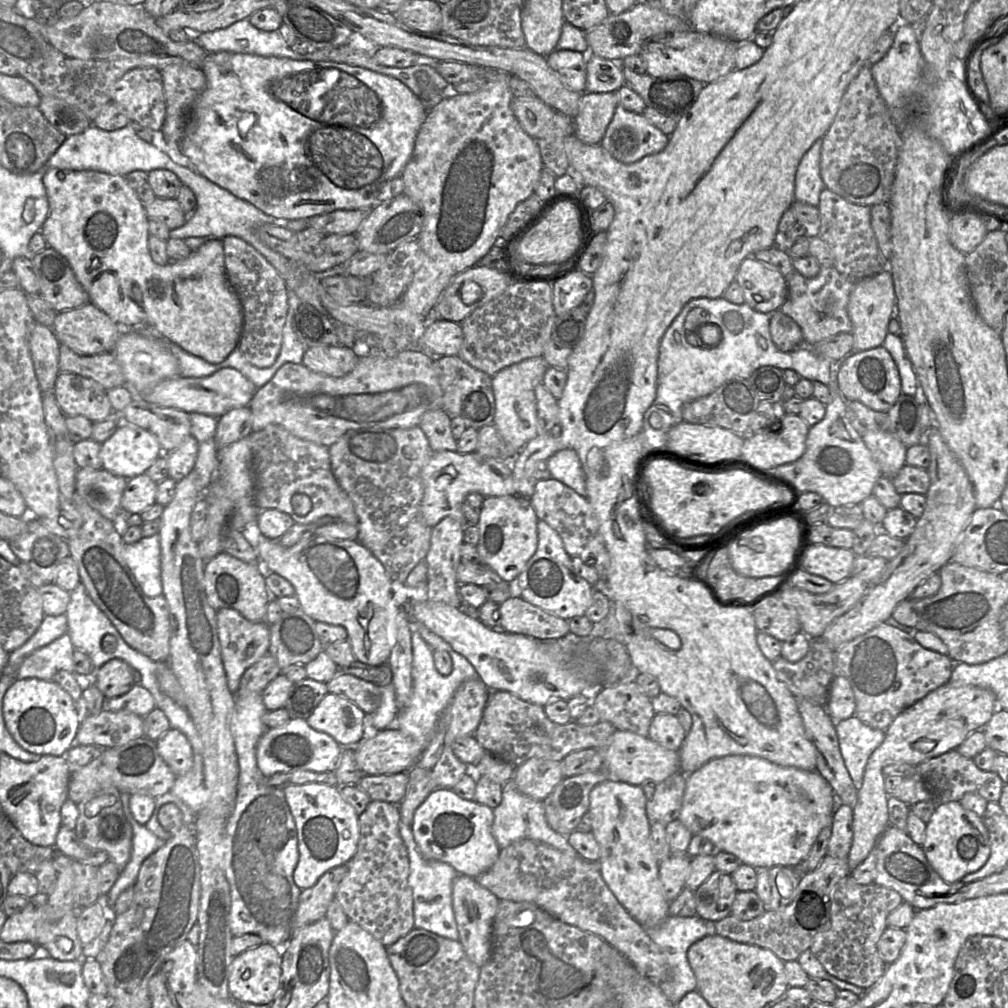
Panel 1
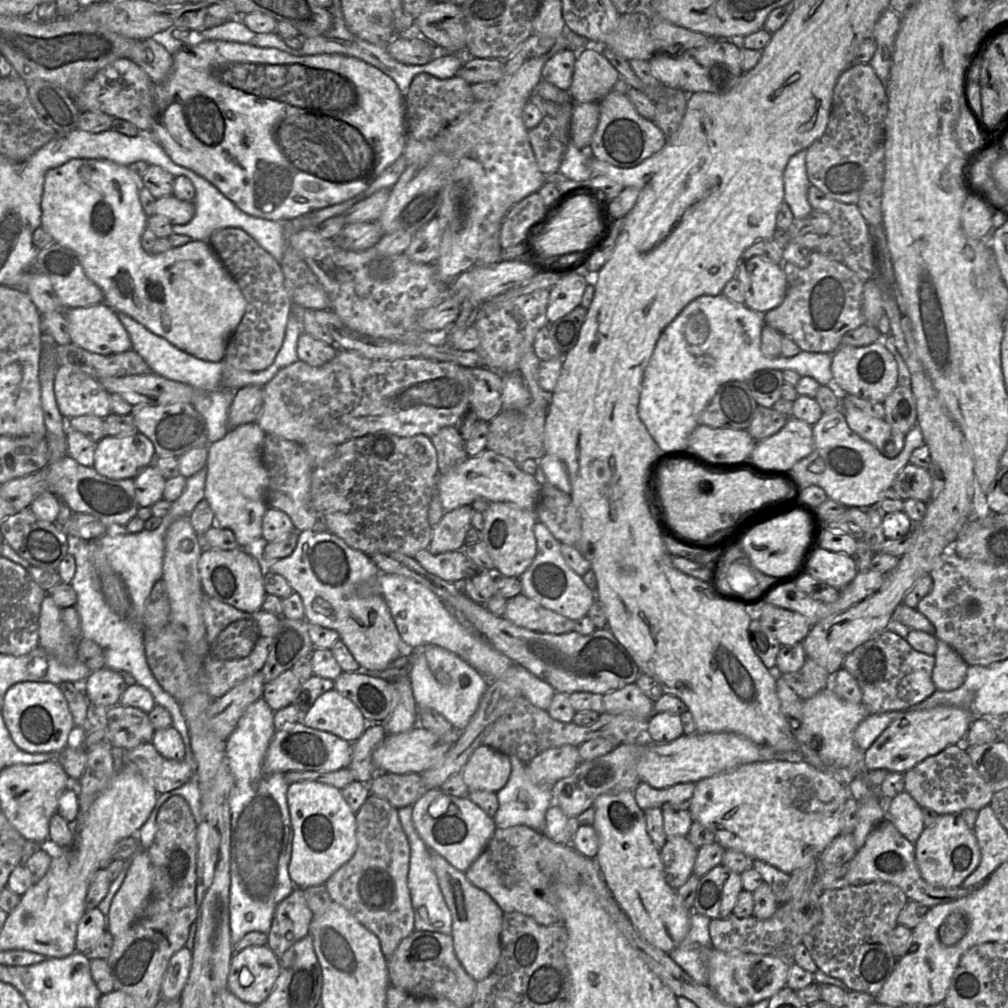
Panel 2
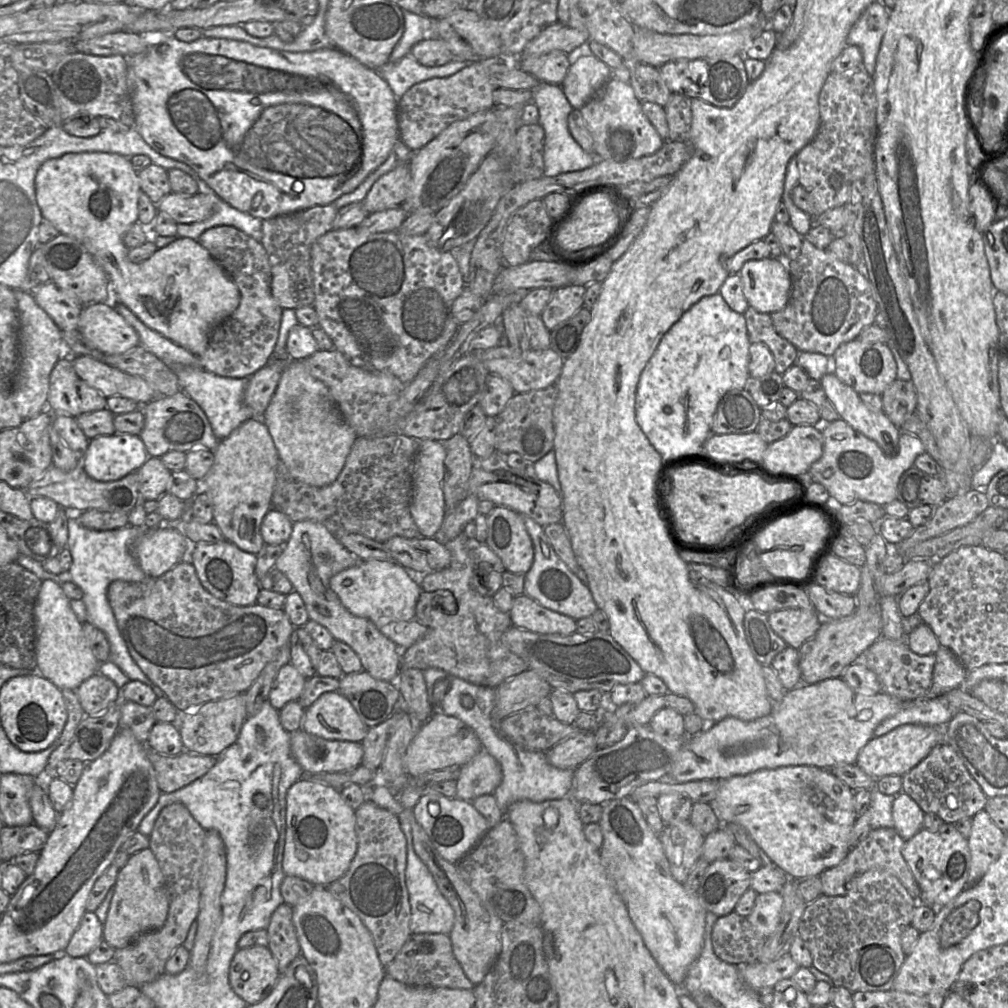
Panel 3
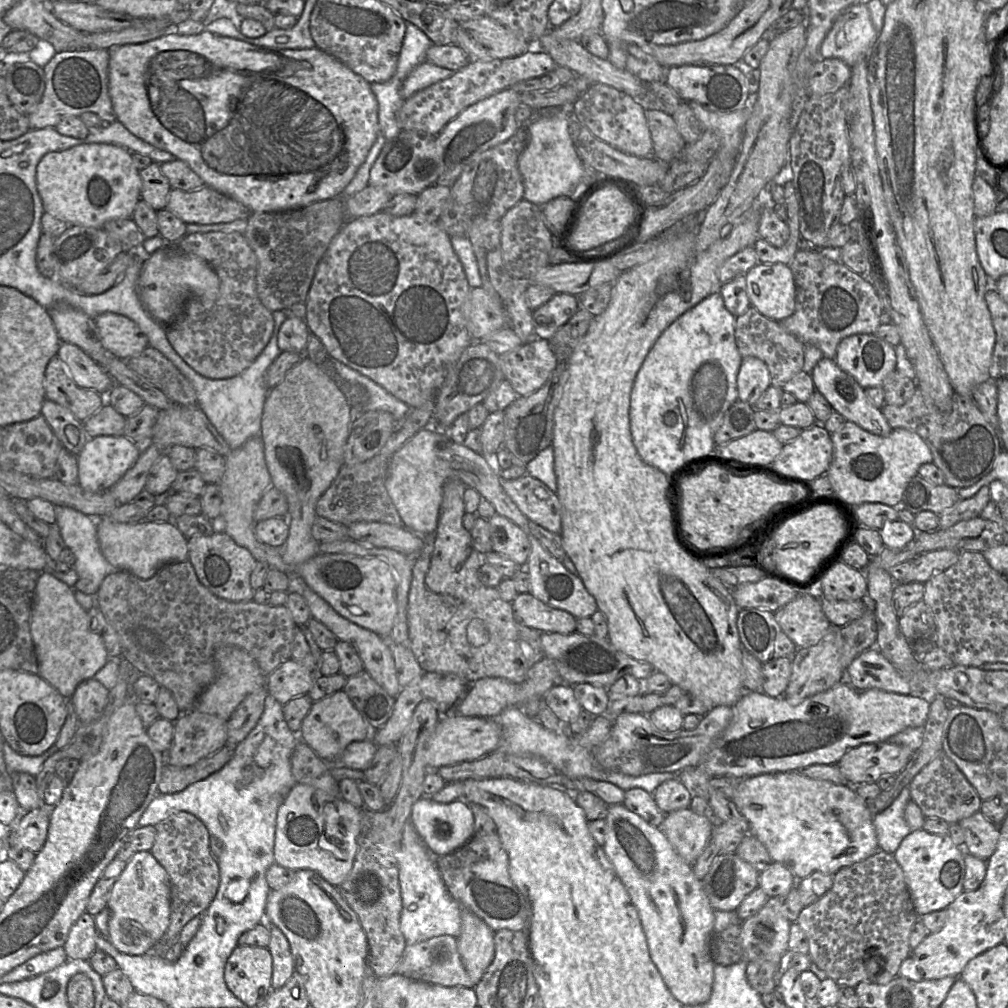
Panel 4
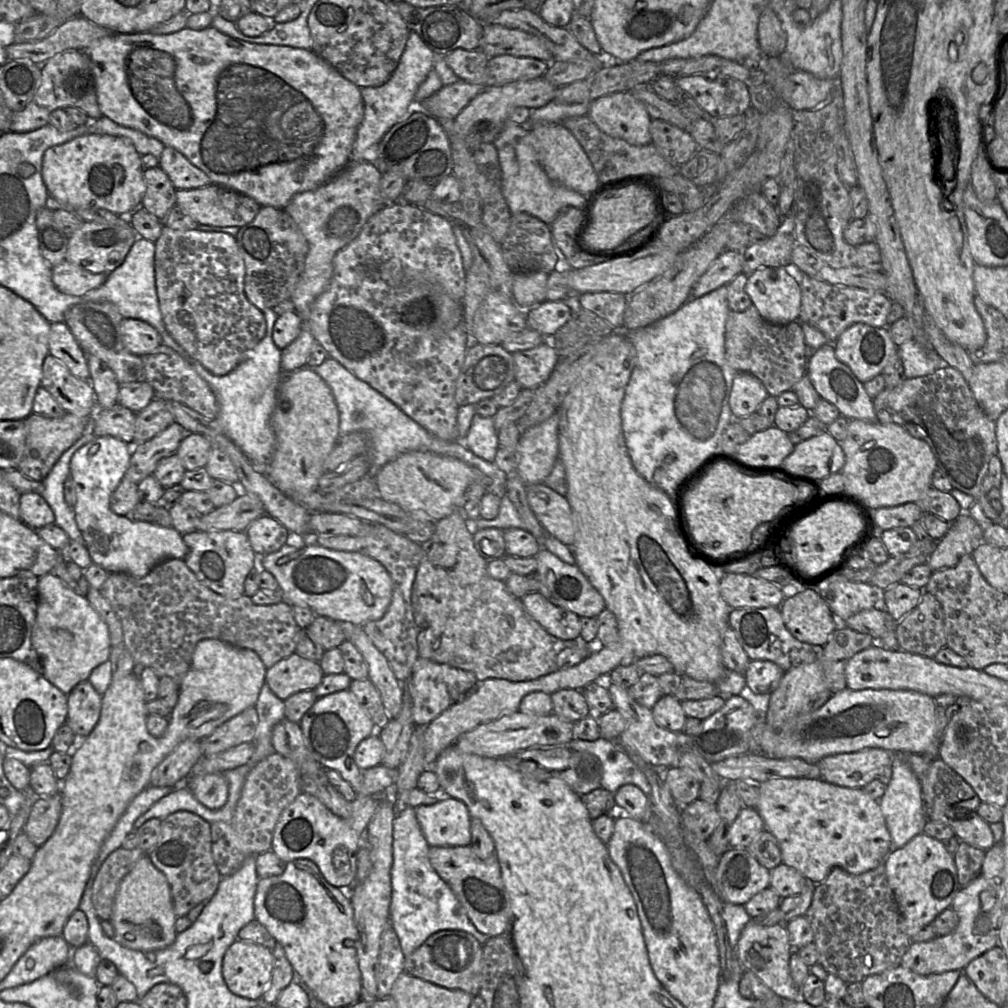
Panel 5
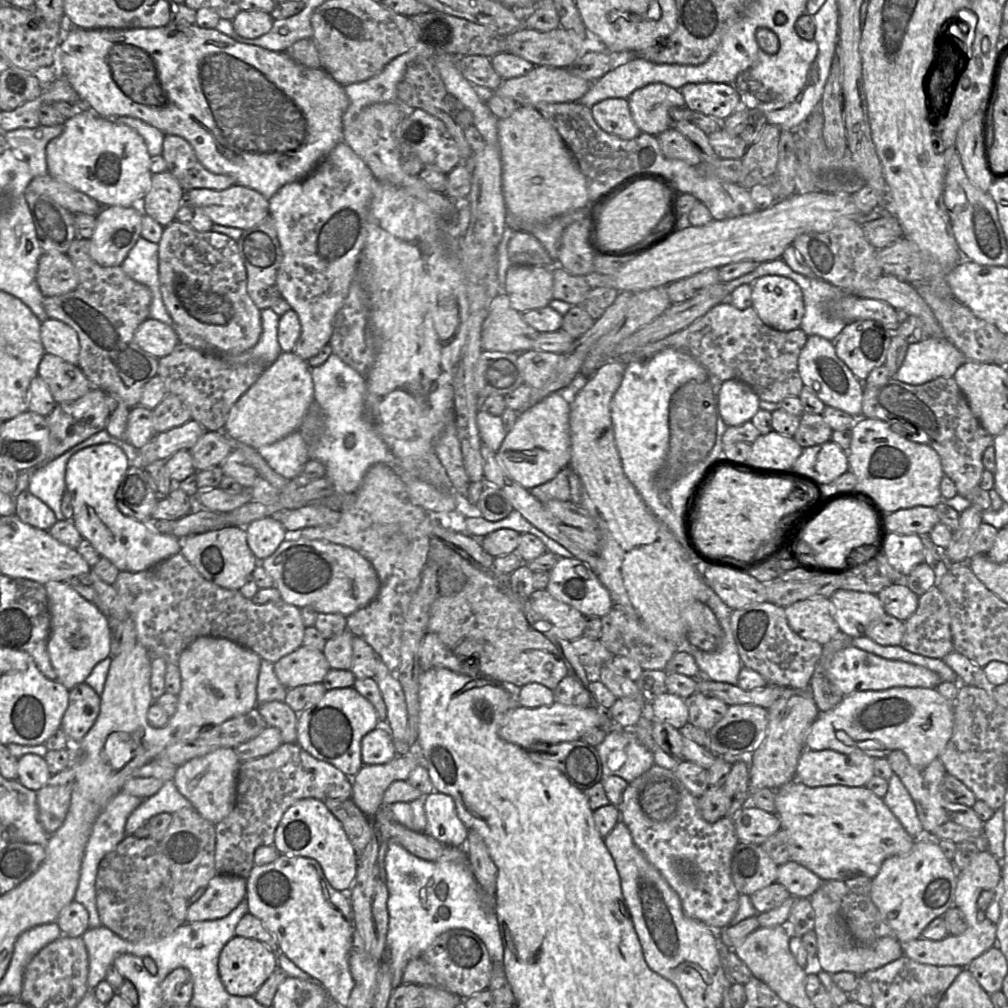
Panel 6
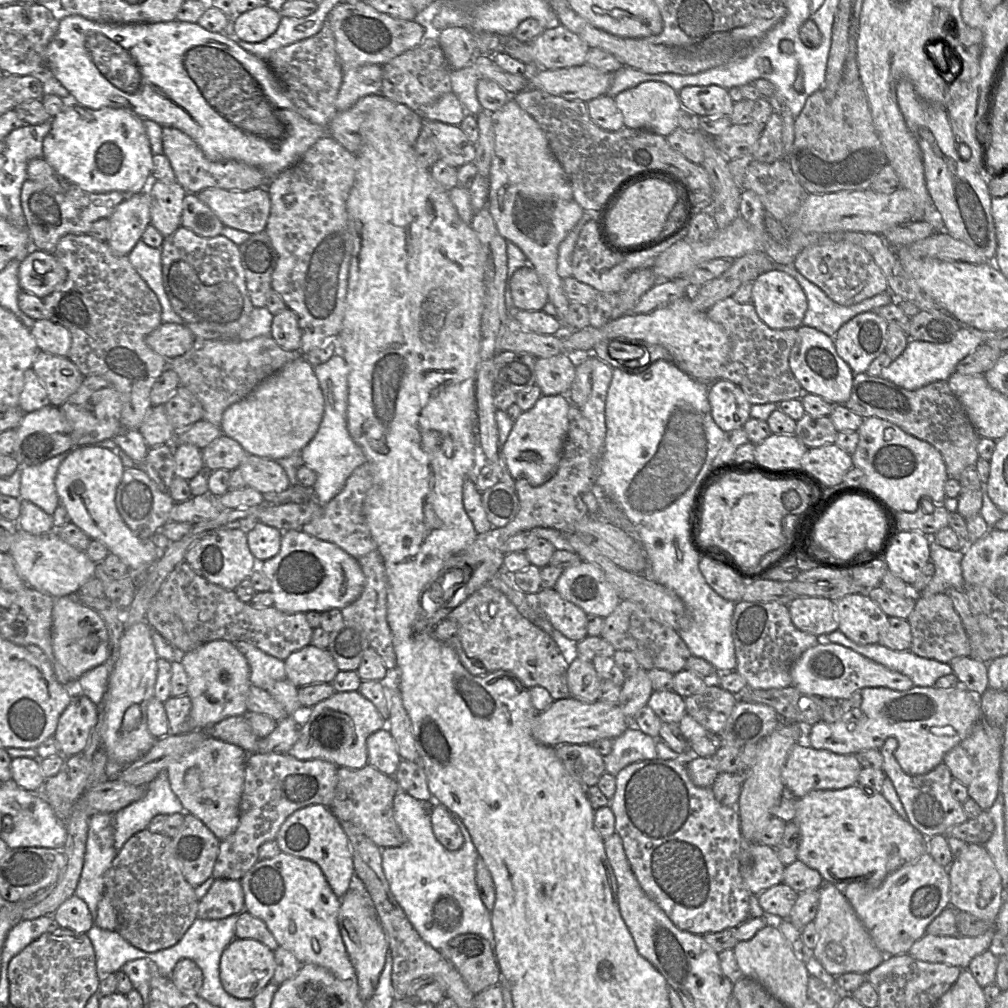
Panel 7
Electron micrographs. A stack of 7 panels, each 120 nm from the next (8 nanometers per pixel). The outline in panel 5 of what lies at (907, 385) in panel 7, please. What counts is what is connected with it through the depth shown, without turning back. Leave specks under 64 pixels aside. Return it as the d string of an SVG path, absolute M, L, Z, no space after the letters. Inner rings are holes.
M914 340L898 346L897 353L902 360L907 379L932 374L945 365L931 346L923 347Z

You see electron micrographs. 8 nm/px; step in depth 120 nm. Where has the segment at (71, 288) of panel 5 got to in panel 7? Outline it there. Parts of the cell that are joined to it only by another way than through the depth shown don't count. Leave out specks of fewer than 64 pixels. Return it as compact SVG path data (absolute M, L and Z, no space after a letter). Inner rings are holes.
M31 248L20 263L18 279L21 290L45 297L66 281L67 271L52 253Z

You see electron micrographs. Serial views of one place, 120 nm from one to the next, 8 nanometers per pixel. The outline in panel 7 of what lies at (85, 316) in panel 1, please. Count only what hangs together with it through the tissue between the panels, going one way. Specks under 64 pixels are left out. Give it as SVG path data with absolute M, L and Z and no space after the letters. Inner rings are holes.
M162 322L146 337L147 345L168 361L182 356L196 340L193 333L184 325Z

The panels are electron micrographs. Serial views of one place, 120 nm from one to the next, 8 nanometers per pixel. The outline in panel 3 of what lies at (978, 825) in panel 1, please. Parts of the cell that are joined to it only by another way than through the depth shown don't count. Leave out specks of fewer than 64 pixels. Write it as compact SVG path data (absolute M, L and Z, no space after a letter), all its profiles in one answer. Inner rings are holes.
M944 822L937 830L922 828L904 842L901 852L919 885L918 902L937 909L950 902L967 886L970 869L968 841L952 823Z

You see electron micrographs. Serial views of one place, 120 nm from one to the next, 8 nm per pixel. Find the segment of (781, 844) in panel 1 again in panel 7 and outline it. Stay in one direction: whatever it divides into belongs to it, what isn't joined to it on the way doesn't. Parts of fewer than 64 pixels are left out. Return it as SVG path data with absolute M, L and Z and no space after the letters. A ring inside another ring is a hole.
M857 784L839 790L815 790L798 798L793 821L801 833L797 859L818 871L824 883L838 887L863 882L876 888L889 874L927 852L929 838L900 817L880 793Z

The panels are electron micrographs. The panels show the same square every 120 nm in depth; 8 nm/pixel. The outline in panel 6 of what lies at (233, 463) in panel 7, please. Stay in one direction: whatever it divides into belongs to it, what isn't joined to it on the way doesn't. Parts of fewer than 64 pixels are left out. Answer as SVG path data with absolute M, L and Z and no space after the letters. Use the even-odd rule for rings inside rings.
M208 431L189 451L195 470L202 471L219 467L233 449L229 444L229 437L224 431Z

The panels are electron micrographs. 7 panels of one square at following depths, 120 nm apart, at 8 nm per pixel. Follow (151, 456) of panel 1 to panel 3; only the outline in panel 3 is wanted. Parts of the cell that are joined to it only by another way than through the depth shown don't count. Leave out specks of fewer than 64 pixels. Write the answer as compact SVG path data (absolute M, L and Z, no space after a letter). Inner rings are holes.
M115 433L90 440L81 465L94 480L110 482L138 471L148 457L140 435Z

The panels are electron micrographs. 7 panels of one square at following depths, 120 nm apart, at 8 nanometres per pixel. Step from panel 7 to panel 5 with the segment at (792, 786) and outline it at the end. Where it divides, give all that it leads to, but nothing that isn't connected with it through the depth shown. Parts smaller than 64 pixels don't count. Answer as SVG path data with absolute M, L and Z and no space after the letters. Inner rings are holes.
M864 748L850 753L829 755L815 763L820 770L820 779L841 787L863 788L886 766L891 766L893 753L882 748Z

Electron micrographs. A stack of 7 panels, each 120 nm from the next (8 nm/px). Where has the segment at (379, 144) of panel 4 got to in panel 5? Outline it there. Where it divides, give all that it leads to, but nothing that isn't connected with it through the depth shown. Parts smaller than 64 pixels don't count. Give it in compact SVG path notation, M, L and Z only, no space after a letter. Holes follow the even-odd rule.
M411 31L397 68L389 80L381 86L360 88L364 102L364 116L357 130L351 153L352 161L366 161L373 164L377 158L377 147L381 139L395 124L413 113L409 112L413 101L422 102L442 88L443 83L433 69L436 57L438 55L424 43L421 37Z

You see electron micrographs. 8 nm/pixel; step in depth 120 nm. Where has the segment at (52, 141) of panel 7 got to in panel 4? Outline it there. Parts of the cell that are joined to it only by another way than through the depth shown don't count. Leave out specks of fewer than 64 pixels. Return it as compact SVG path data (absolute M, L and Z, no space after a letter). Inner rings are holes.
M108 143L80 144L67 150L45 154L36 169L37 190L44 212L70 226L94 228L104 228L104 224L111 219L131 218L142 191L140 170L133 162L132 155L127 149Z

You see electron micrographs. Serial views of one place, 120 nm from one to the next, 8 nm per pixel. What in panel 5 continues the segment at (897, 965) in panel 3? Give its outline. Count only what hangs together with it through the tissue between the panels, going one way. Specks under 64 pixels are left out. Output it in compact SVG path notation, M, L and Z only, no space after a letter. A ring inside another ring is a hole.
M884 862L860 874L850 874L839 867L833 868L828 876L813 888L812 902L805 916L814 932L817 963L828 974L834 974L849 984L862 982L867 976L882 973L901 964L902 957L912 941L905 931L896 900L888 885Z

